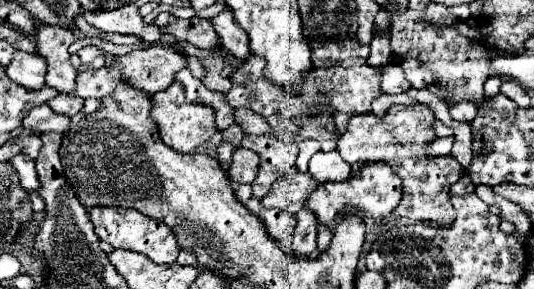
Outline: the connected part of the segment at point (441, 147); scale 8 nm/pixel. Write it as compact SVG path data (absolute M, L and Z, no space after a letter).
M444 137L444 139L432 139L430 141L430 145L426 147L426 153L432 157L436 157L436 155L448 155L450 153L450 149L452 149L452 137Z

